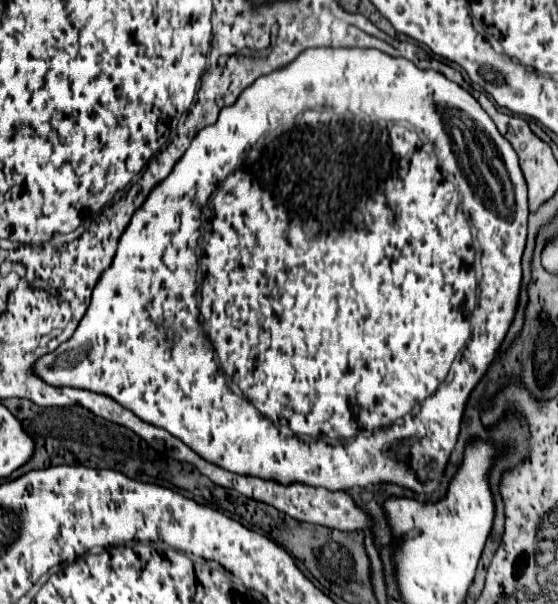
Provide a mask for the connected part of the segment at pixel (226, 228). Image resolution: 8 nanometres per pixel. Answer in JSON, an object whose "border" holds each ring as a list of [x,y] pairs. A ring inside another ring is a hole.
{"border":[[[311,48],[311,50],[307,50],[307,52],[301,52],[301,54],[299,54],[299,56],[297,56],[297,58],[295,58],[295,60],[293,60],[293,62],[291,62],[291,64],[289,64],[289,66],[285,66],[285,68],[279,68],[279,70],[275,70],[275,72],[271,72],[271,74],[267,74],[267,76],[261,76],[261,78],[259,78],[259,80],[255,80],[255,84],[251,84],[251,86],[249,86],[249,88],[247,88],[247,90],[243,90],[243,92],[241,92],[241,96],[239,96],[239,98],[237,98],[237,102],[235,102],[235,104],[231,104],[231,106],[229,106],[229,108],[223,108],[223,110],[221,110],[221,112],[219,112],[219,120],[217,120],[217,122],[215,122],[215,124],[213,124],[213,126],[207,126],[207,128],[203,128],[203,130],[201,130],[201,132],[199,132],[199,134],[197,134],[197,136],[195,136],[195,138],[193,138],[193,142],[191,142],[191,146],[189,146],[189,148],[187,148],[187,152],[185,152],[185,154],[183,154],[183,156],[181,156],[181,160],[179,160],[179,162],[177,162],[177,164],[175,164],[175,166],[173,166],[173,170],[171,170],[171,176],[167,176],[167,180],[163,180],[163,182],[161,182],[161,184],[159,184],[159,186],[155,186],[155,188],[153,188],[153,190],[151,190],[151,196],[147,196],[147,200],[145,200],[145,204],[143,204],[143,208],[139,208],[139,212],[135,212],[135,216],[133,216],[133,218],[131,218],[131,222],[129,222],[129,226],[127,226],[127,228],[125,228],[125,232],[123,232],[123,236],[121,236],[121,240],[119,240],[119,248],[117,248],[117,254],[115,254],[115,258],[113,258],[113,264],[111,264],[111,266],[109,266],[109,268],[107,268],[107,270],[105,270],[105,272],[103,272],[103,276],[101,276],[101,278],[99,278],[99,282],[97,282],[97,286],[95,286],[95,290],[93,290],[93,298],[91,298],[91,306],[89,306],[89,310],[87,310],[87,314],[85,314],[85,316],[83,316],[83,320],[81,320],[81,324],[79,324],[79,328],[77,328],[77,330],[75,330],[75,334],[73,334],[73,336],[71,336],[71,338],[69,338],[69,340],[67,340],[67,342],[63,342],[63,344],[61,344],[61,346],[59,346],[59,348],[57,348],[57,350],[53,350],[53,352],[49,352],[49,354],[47,354],[47,356],[41,356],[41,358],[39,358],[39,360],[37,360],[37,362],[35,362],[35,364],[33,364],[33,372],[35,372],[35,376],[39,376],[39,378],[41,378],[41,380],[43,380],[43,382],[45,382],[45,384],[51,384],[51,386],[73,386],[73,388],[85,388],[85,390],[93,390],[93,392],[99,392],[99,394],[107,394],[107,396],[111,396],[111,398],[113,398],[113,400],[117,400],[117,402],[119,402],[119,404],[121,404],[121,406],[125,406],[125,408],[129,408],[129,410],[131,410],[131,412],[135,412],[135,414],[137,414],[137,416],[139,416],[139,418],[141,418],[141,420],[145,420],[145,422],[149,422],[149,424],[153,424],[153,426],[159,426],[159,428],[165,428],[165,430],[167,430],[167,432],[171,432],[171,434],[173,434],[173,436],[177,436],[177,438],[179,438],[179,440],[183,440],[183,442],[185,442],[185,444],[187,444],[187,446],[189,446],[189,448],[193,448],[193,450],[195,450],[195,452],[197,452],[197,454],[199,454],[199,456],[201,456],[201,458],[205,458],[205,460],[209,460],[209,462],[213,462],[213,464],[217,464],[217,466],[221,466],[221,468],[225,468],[225,470],[231,470],[231,472],[235,472],[235,474],[249,474],[249,476],[261,476],[261,478],[265,478],[265,480],[279,480],[279,482],[283,482],[283,484],[291,484],[291,482],[295,482],[295,480],[299,480],[299,482],[303,482],[303,484],[313,484],[313,486],[323,486],[323,488],[327,488],[327,490],[345,490],[345,488],[355,488],[355,486],[361,486],[361,488],[365,488],[365,486],[369,486],[369,484],[375,484],[375,482],[391,482],[391,484],[399,484],[399,486],[403,486],[403,488],[409,488],[409,490],[413,490],[413,492],[417,492],[417,495],[419,495],[419,496],[420,496],[420,495],[426,495],[426,494],[429,494],[429,493],[431,493],[431,492],[433,492],[433,491],[435,491],[435,486],[437,486],[437,484],[439,484],[439,482],[440,482],[440,480],[441,480],[441,478],[442,478],[442,477],[443,477],[443,474],[444,474],[444,471],[445,471],[445,468],[446,468],[446,466],[447,466],[447,460],[449,460],[449,454],[451,454],[451,450],[453,450],[453,444],[455,444],[455,442],[457,442],[457,436],[459,436],[459,424],[461,424],[461,412],[463,412],[463,408],[465,408],[465,402],[467,402],[467,398],[469,398],[469,392],[471,392],[471,390],[473,390],[473,388],[475,388],[475,384],[477,384],[477,382],[479,382],[479,380],[481,380],[481,378],[483,378],[483,374],[485,374],[485,372],[487,372],[487,368],[489,368],[489,364],[491,364],[491,360],[493,360],[493,356],[495,356],[495,352],[497,352],[497,348],[499,348],[499,346],[501,346],[501,342],[503,342],[503,338],[505,338],[505,334],[507,334],[507,330],[509,330],[509,326],[511,326],[511,320],[513,320],[513,316],[515,316],[515,308],[517,308],[517,298],[519,298],[519,288],[521,288],[521,276],[523,276],[523,274],[521,274],[521,256],[523,256],[523,250],[525,250],[525,240],[527,240],[527,214],[529,214],[529,208],[527,208],[527,186],[525,186],[525,182],[523,182],[523,174],[521,174],[521,168],[519,168],[519,162],[517,162],[517,154],[515,154],[515,150],[513,150],[513,148],[511,148],[511,144],[509,144],[509,142],[507,142],[507,140],[505,140],[505,138],[503,138],[503,136],[501,136],[501,134],[499,134],[499,130],[497,130],[497,128],[495,128],[495,124],[493,124],[493,122],[491,122],[491,118],[489,118],[489,116],[487,116],[487,112],[485,112],[485,110],[483,110],[483,108],[481,108],[481,106],[479,106],[479,102],[477,102],[477,100],[475,100],[475,98],[473,98],[473,96],[471,96],[471,94],[469,94],[469,92],[467,92],[467,90],[463,90],[463,88],[461,88],[461,86],[459,86],[459,84],[455,84],[455,82],[451,82],[451,80],[447,80],[447,78],[445,78],[445,76],[443,76],[443,74],[439,74],[439,72],[435,72],[435,70],[419,70],[419,68],[417,68],[417,66],[415,66],[415,64],[413,64],[413,62],[409,62],[409,60],[405,60],[405,58],[393,58],[393,56],[389,56],[389,54],[383,54],[383,52],[379,52],[379,50],[359,50],[359,48],[315,48],[315,50],[313,50],[313,48]],[[351,68],[355,68],[355,70],[359,70],[359,74],[355,74],[355,76],[357,76],[357,78],[361,78],[361,82],[355,82],[355,86],[357,86],[357,84],[359,84],[359,86],[387,86],[387,84],[389,84],[389,86],[399,86],[399,88],[391,88],[391,92],[383,92],[383,88],[375,88],[375,92],[367,92],[367,96],[357,96],[357,100],[355,100],[355,102],[351,102],[351,100],[347,100],[347,102],[343,102],[343,88],[345,88],[345,84],[347,84],[347,86],[351,86],[351,84],[353,84],[353,82],[351,82],[351,80],[353,80],[353,78],[351,78],[351,74],[349,74],[349,70],[351,70]],[[393,120],[409,120],[409,122],[411,122],[411,124],[415,124],[415,126],[413,126],[413,128],[411,128],[411,130],[409,130],[409,128],[407,128],[407,126],[403,126],[403,124],[399,124],[399,122],[393,122]],[[211,194],[213,194],[213,198],[211,198],[211,208],[213,208],[213,216],[211,216],[211,218],[209,218],[209,222],[207,222],[207,226],[205,226],[205,234],[203,234],[203,238],[201,238],[201,242],[199,242],[199,246],[201,246],[201,248],[203,248],[203,256],[201,256],[201,260],[199,260],[199,257],[198,257],[198,256],[197,256],[197,254],[196,254],[196,248],[197,248],[197,240],[199,240],[199,226],[201,226],[201,214],[203,214],[203,206],[205,206],[205,204],[207,204],[207,202],[209,202],[209,196],[211,196]],[[283,220],[287,220],[287,246],[285,246],[285,248],[283,248]],[[471,226],[475,226],[475,228],[477,228],[477,244],[479,244],[479,248],[481,248],[481,280],[479,280],[479,298],[481,298],[481,300],[477,300],[477,292],[475,292],[475,290],[477,290],[477,278],[475,278],[475,270],[473,270],[473,260],[475,260],[475,256],[473,256],[473,238],[471,238]],[[198,260],[199,260],[199,262],[201,262],[201,268],[203,268],[203,272],[205,272],[205,280],[203,280],[203,286],[201,286],[201,304],[199,304],[199,293],[198,293],[198,292],[199,292],[199,288],[200,288],[200,284],[199,284],[199,282],[198,282],[198,279],[197,279],[197,277],[196,277],[196,276],[197,276],[197,271],[198,271],[198,267],[199,267],[199,266],[198,266]],[[223,372],[225,372],[225,374],[227,374],[227,376],[229,376],[229,378],[231,378],[231,380],[233,380],[233,382],[235,382],[235,384],[239,384],[239,388],[241,388],[241,390],[242,390],[242,392],[243,392],[243,396],[239,396],[239,394],[235,394],[235,392],[233,392],[233,390],[231,390],[231,386],[229,386],[229,382],[227,382],[227,376],[223,376]],[[419,402],[423,402],[423,403],[422,403],[422,408],[417,408],[417,412],[413,412],[413,414],[415,414],[415,420],[413,420],[413,424],[415,424],[415,426],[417,426],[417,430],[411,430],[411,432],[407,432],[407,434],[405,434],[405,436],[407,436],[407,438],[403,438],[403,444],[401,444],[401,442],[399,442],[399,444],[397,444],[397,446],[395,446],[395,444],[393,444],[393,446],[391,446],[391,448],[395,448],[395,450],[399,450],[399,456],[401,456],[401,458],[403,458],[403,456],[405,456],[405,458],[407,458],[407,456],[409,456],[409,458],[411,458],[411,464],[413,464],[413,468],[415,468],[415,470],[417,470],[417,472],[415,472],[415,470],[413,470],[413,468],[409,468],[409,466],[407,466],[407,464],[403,464],[403,462],[397,462],[397,464],[399,464],[399,466],[391,466],[391,468],[389,468],[389,464],[387,464],[387,462],[389,462],[389,460],[383,460],[383,462],[379,462],[379,460],[377,460],[377,462],[375,462],[375,460],[365,460],[365,444],[361,444],[361,442],[359,442],[359,440],[349,440],[349,438],[351,438],[351,436],[357,436],[357,434],[355,434],[355,432],[363,432],[363,430],[373,430],[373,432],[375,432],[375,430],[379,430],[379,428],[385,428],[385,426],[391,426],[391,424],[393,424],[393,422],[395,422],[395,420],[399,420],[399,418],[403,418],[403,416],[405,416],[405,414],[407,414],[407,412],[411,412],[411,408],[413,408],[413,406],[415,406],[415,404],[419,404]],[[329,438],[333,438],[333,440],[339,440],[339,442],[341,442],[341,440],[345,440],[345,442],[343,442],[343,444],[337,444],[337,446],[331,446],[331,444],[327,444],[327,442],[325,442],[325,440],[329,440]]]}

